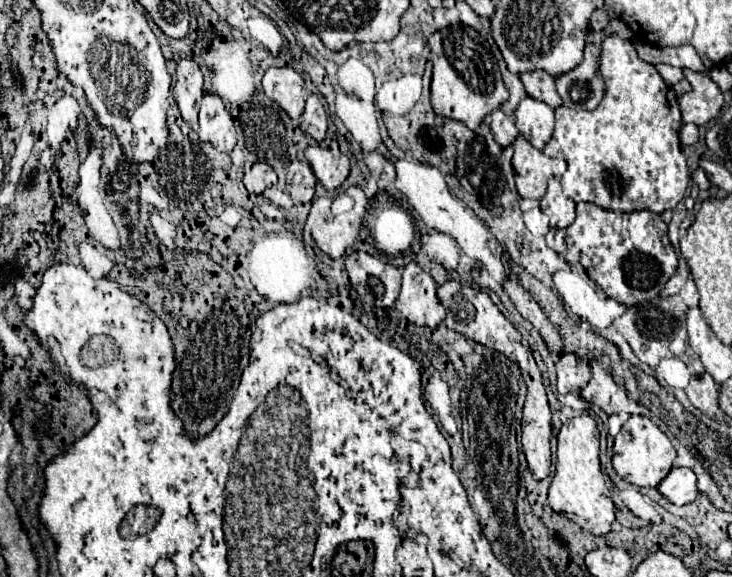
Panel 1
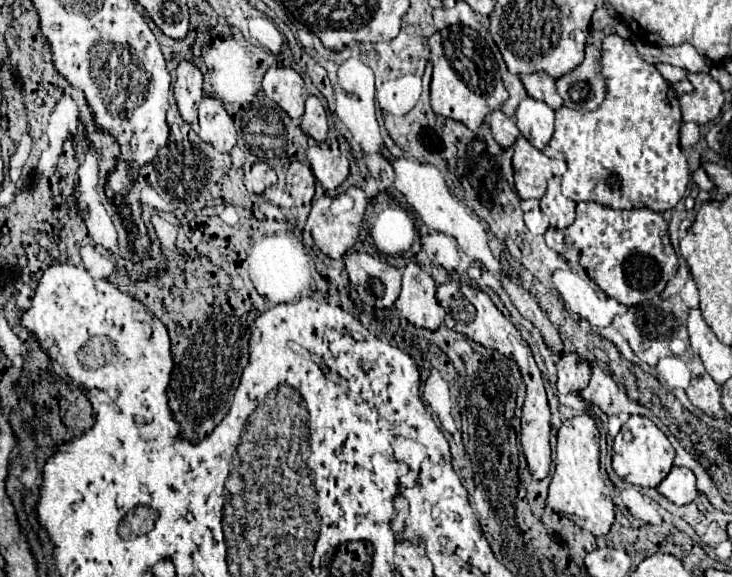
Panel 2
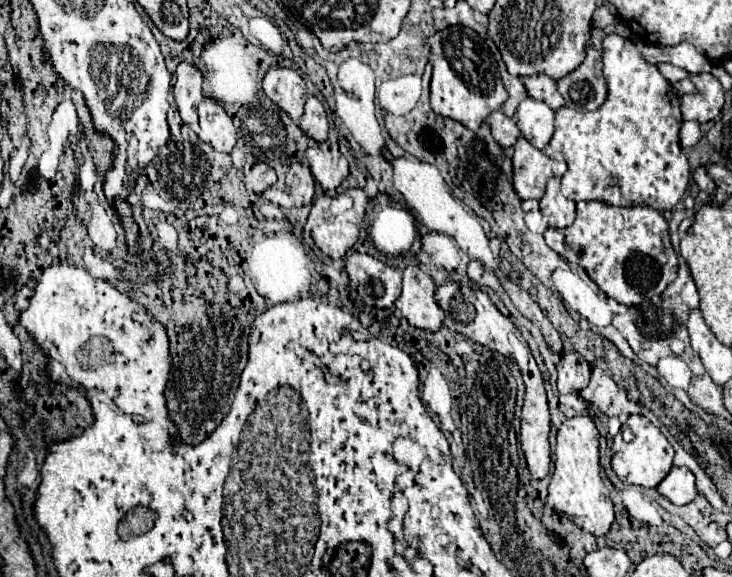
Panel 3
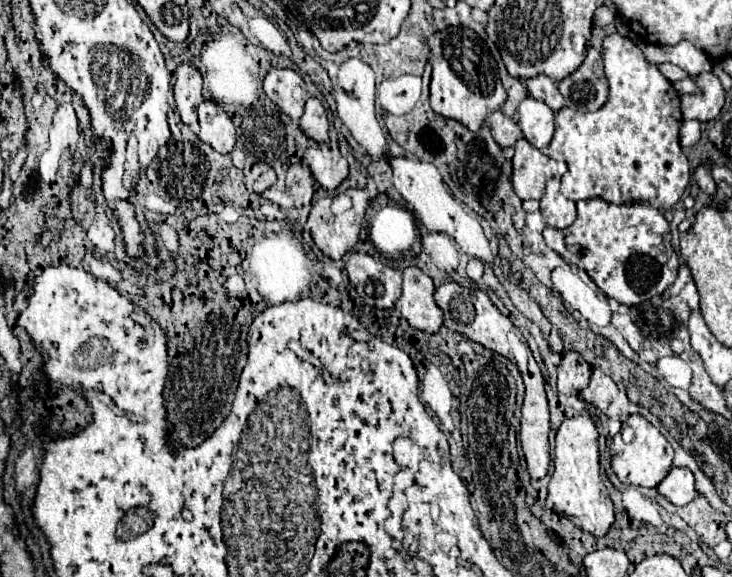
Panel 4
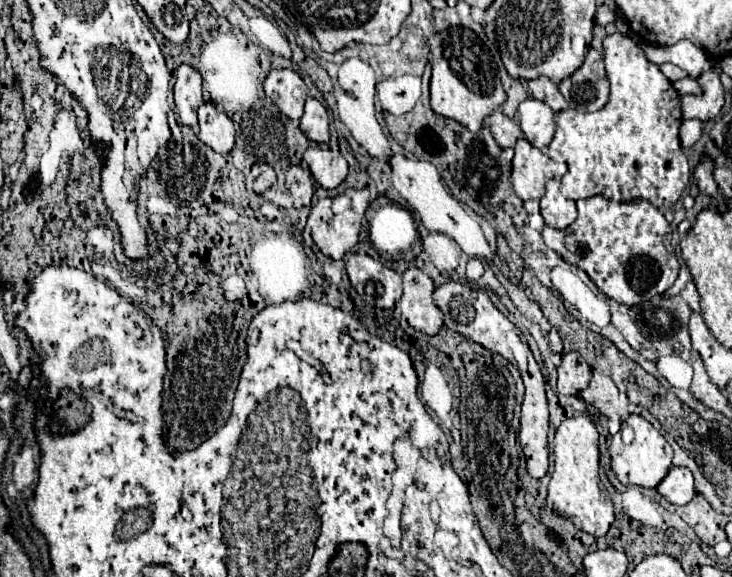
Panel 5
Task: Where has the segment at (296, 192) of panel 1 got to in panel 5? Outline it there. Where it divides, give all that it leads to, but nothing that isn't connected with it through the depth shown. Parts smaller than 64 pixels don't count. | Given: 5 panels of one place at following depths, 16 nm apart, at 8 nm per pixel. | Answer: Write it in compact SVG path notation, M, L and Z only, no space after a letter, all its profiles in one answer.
M292 166L286 172L286 188L294 198L294 206L302 208L302 206L310 206L312 194L314 194L314 180L308 168L304 166Z

